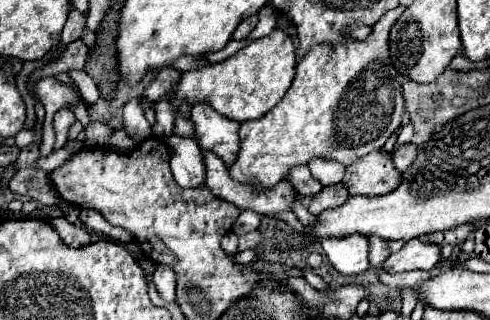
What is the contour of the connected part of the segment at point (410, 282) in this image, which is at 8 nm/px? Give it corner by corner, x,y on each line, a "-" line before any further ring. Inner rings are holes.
379,270
379,280
387,286
413,286
417,288
419,284
425,284
427,280
431,278
429,272
423,272
423,270
415,270
415,272
403,272
403,274
389,274
389,272
383,272

